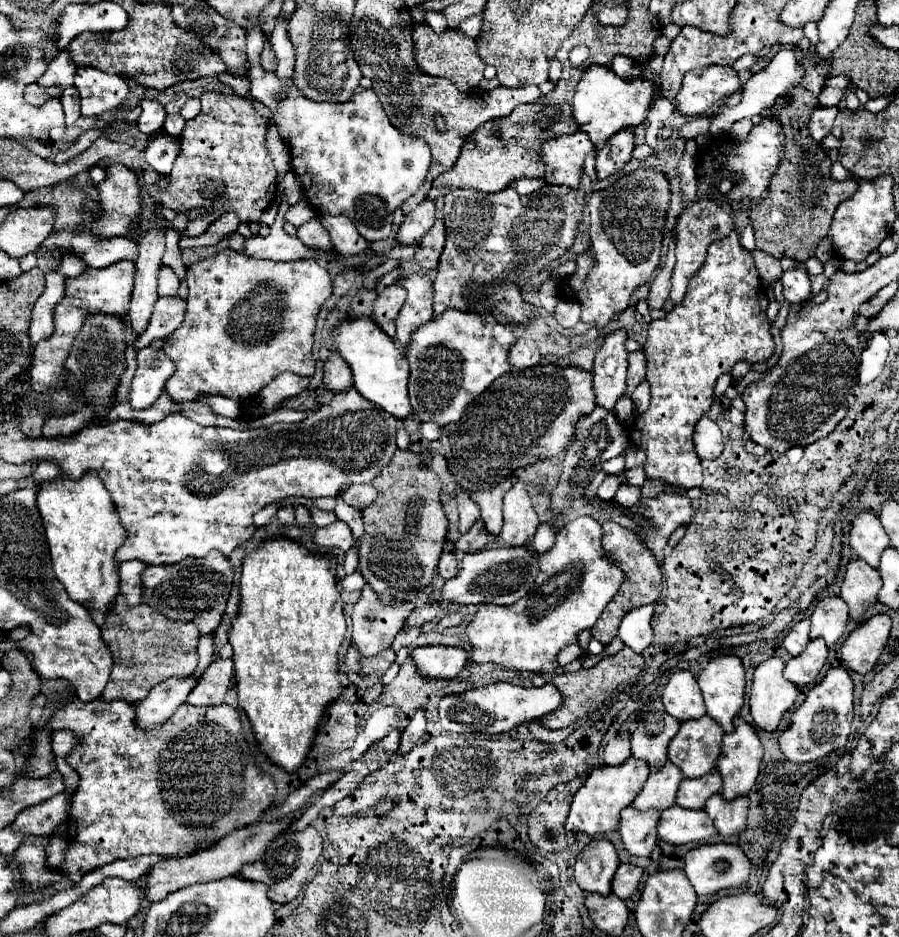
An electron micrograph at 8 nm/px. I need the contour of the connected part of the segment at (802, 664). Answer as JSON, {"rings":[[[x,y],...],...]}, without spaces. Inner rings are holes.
{"rings":[[[823,638],[811,640],[801,656],[797,656],[785,664],[783,676],[789,682],[793,682],[795,686],[811,684],[815,680],[815,676],[819,674],[819,670],[823,668],[825,660],[827,660],[827,646],[825,646]]]}

